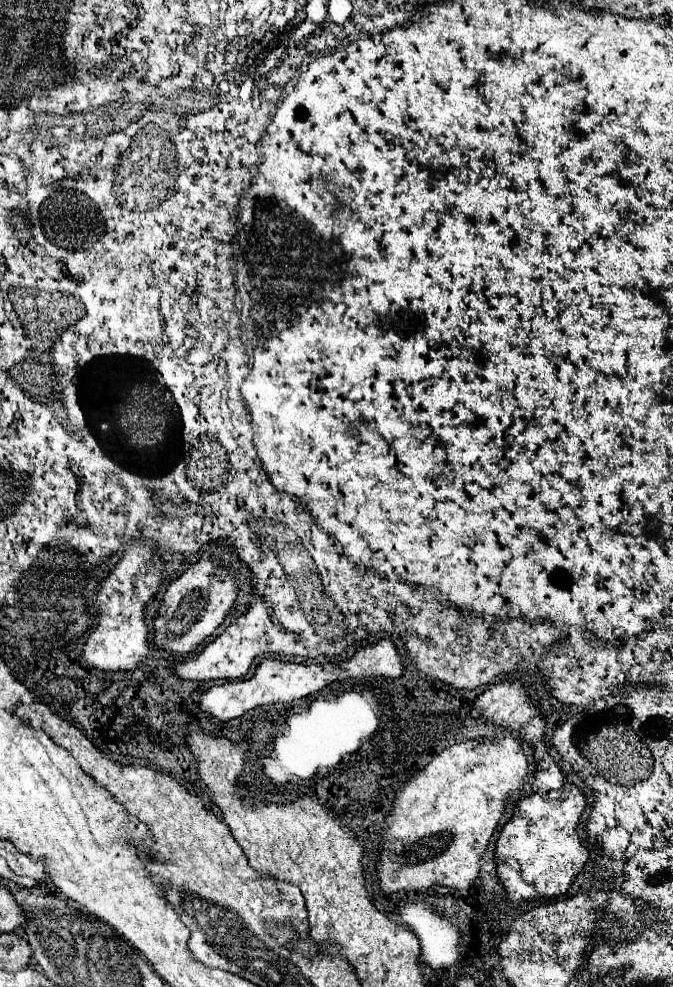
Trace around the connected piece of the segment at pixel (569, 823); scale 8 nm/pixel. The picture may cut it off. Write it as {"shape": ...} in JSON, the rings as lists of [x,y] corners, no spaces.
{"shape":[[[565,782],[547,796],[531,794],[521,798],[513,810],[513,818],[505,824],[497,840],[497,874],[511,902],[531,898],[551,898],[565,894],[573,878],[587,866],[589,850],[585,848],[577,826],[587,806],[585,794],[573,782]]]}

